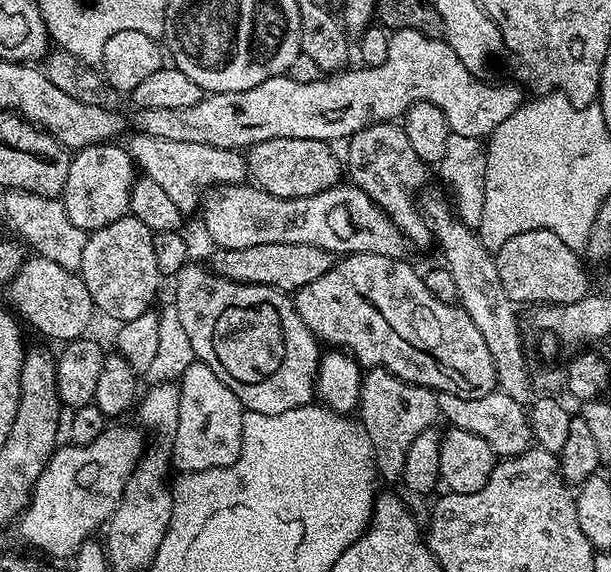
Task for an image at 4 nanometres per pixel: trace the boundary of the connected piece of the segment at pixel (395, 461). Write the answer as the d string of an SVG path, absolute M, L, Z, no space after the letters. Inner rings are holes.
M373 367L363 375L363 384L359 386L357 415L371 442L378 478L398 484L403 478L409 445L413 445L421 433L432 430L435 419L440 418L439 397L432 388L408 383L384 367Z

